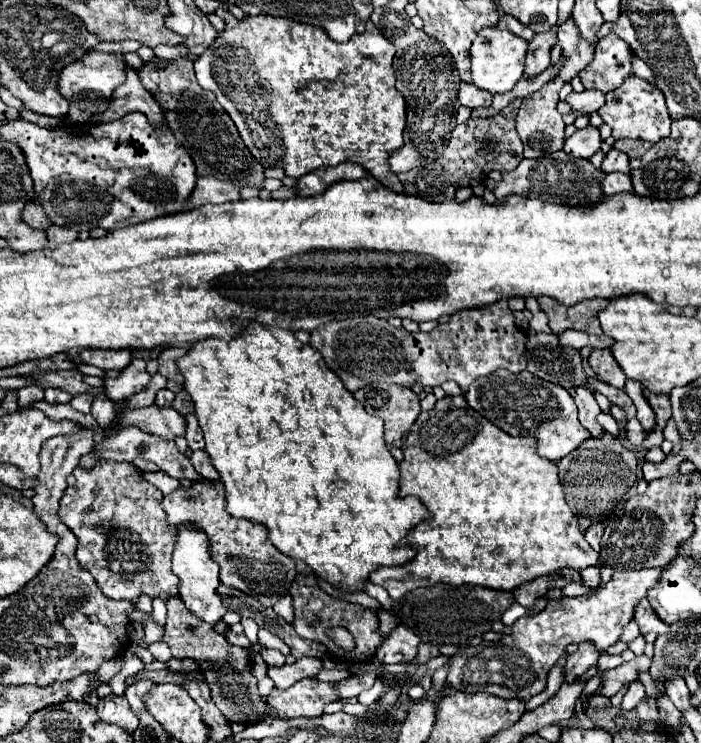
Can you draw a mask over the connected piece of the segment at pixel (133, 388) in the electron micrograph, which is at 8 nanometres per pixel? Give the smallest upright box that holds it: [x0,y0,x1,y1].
[106,358,150,402]

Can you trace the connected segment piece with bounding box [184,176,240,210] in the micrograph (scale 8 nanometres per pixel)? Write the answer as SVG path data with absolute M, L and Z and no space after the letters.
M204 176L204 178L198 178L196 188L188 196L184 210L192 210L192 208L198 208L204 204L232 202L232 200L240 200L238 188L234 188L234 184L222 184L222 180L214 180L212 176Z

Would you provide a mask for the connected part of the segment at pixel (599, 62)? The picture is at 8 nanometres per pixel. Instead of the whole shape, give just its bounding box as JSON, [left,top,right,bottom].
[580,34,632,94]

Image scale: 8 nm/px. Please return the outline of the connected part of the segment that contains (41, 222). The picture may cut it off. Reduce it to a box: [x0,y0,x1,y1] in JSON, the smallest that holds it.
[22,202,52,230]

